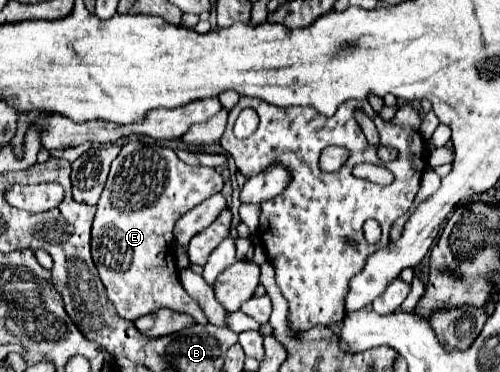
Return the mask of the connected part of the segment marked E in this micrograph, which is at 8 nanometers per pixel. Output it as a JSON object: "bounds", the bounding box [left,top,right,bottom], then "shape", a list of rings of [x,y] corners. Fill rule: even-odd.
{"bounds":[92,138,222,324],"shape":[[[136,138],[122,146],[122,152],[112,162],[92,224],[92,258],[120,318],[136,320],[160,308],[170,308],[194,316],[198,324],[208,322],[198,302],[188,296],[178,280],[172,228],[190,208],[220,192],[222,184],[218,170],[188,166],[172,148],[144,144]],[[136,188],[144,190],[140,200],[146,200],[146,206],[142,208],[136,204],[138,196],[130,194]]]}

